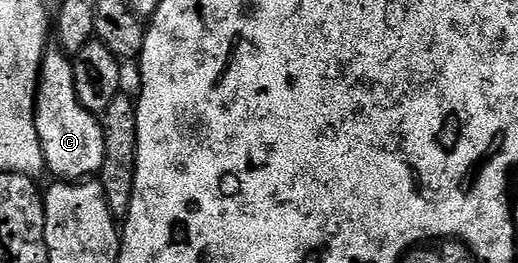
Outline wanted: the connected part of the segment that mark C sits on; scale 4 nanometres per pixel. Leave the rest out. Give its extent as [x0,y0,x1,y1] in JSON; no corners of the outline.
[35,47,105,182]

